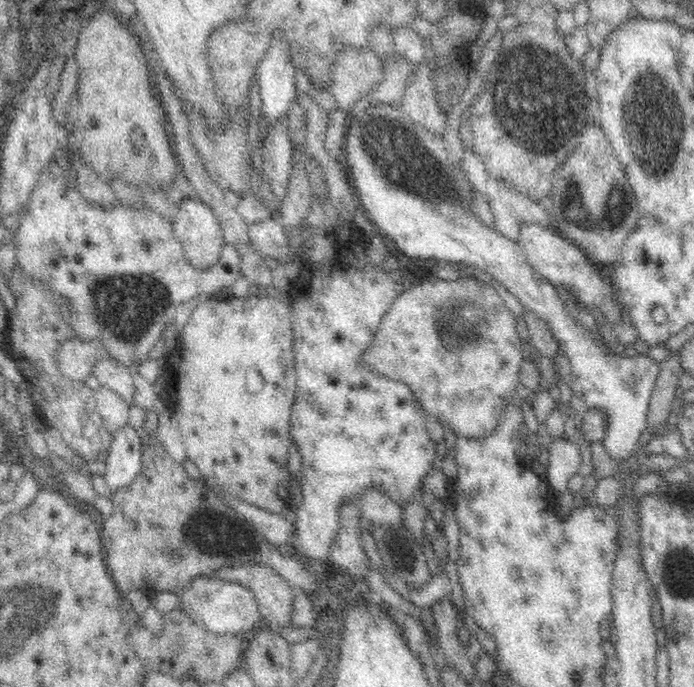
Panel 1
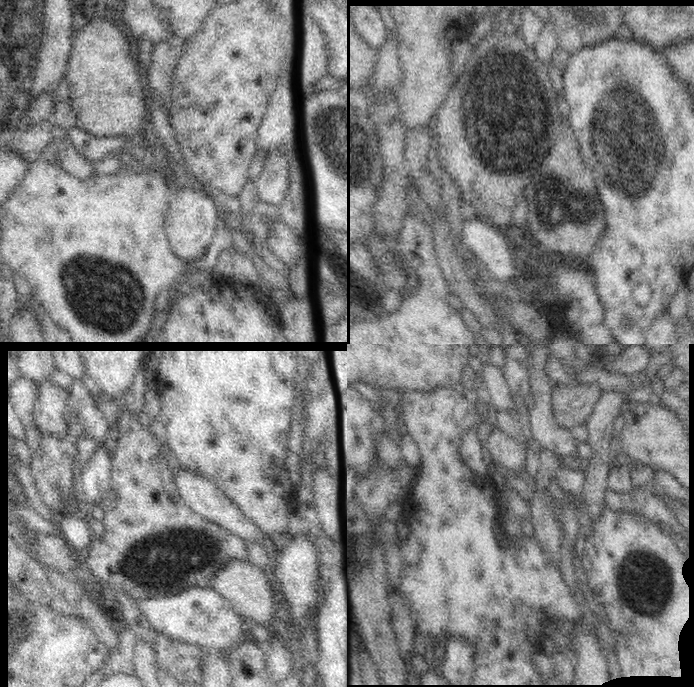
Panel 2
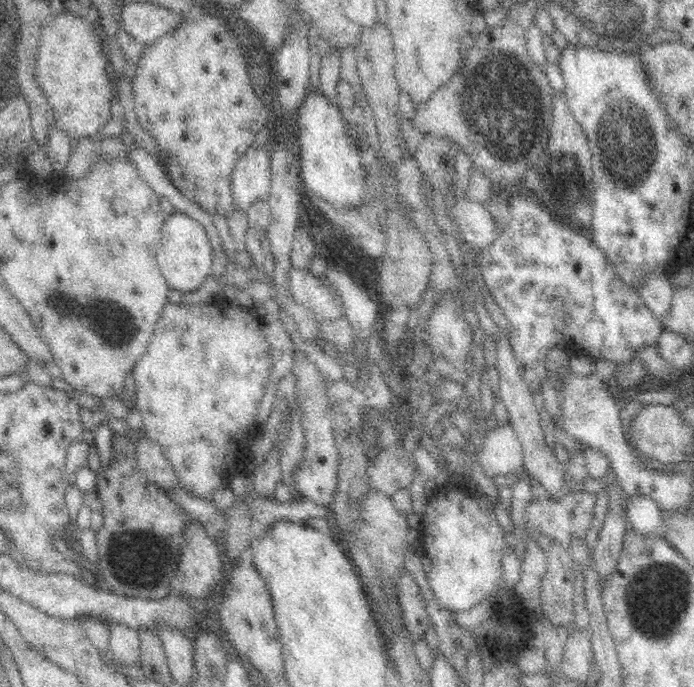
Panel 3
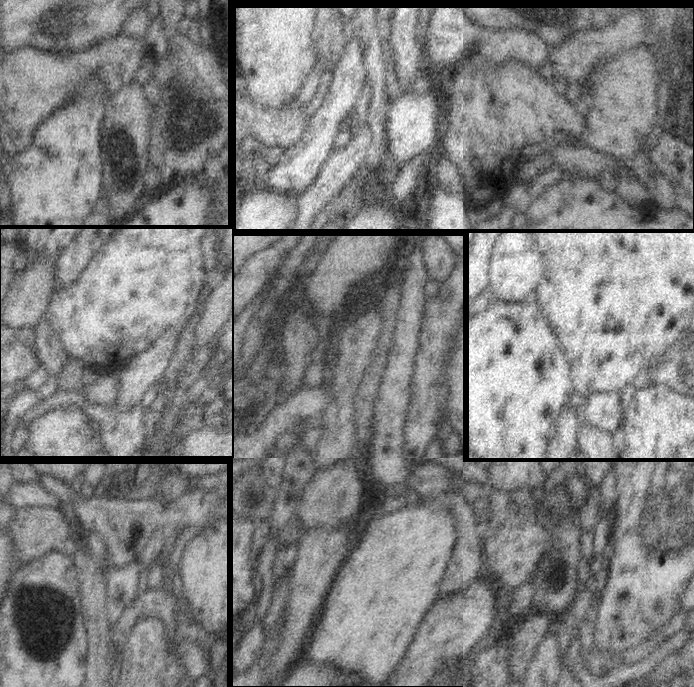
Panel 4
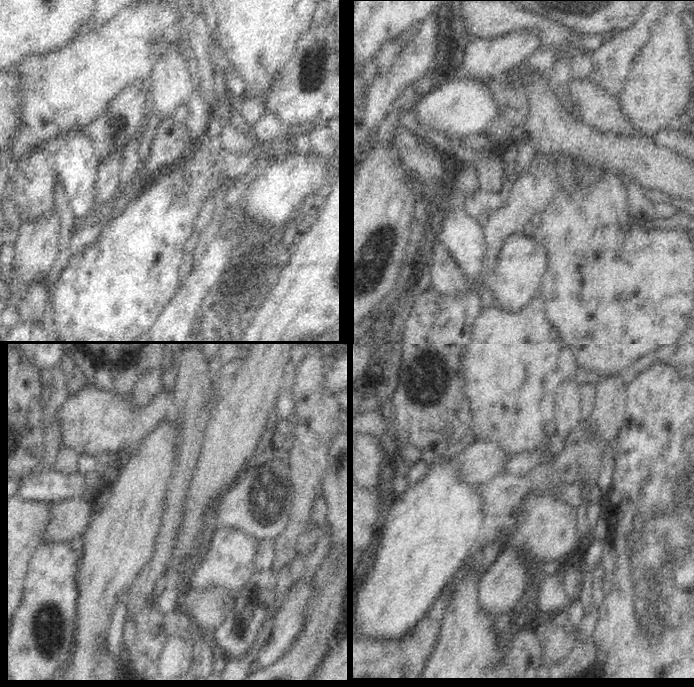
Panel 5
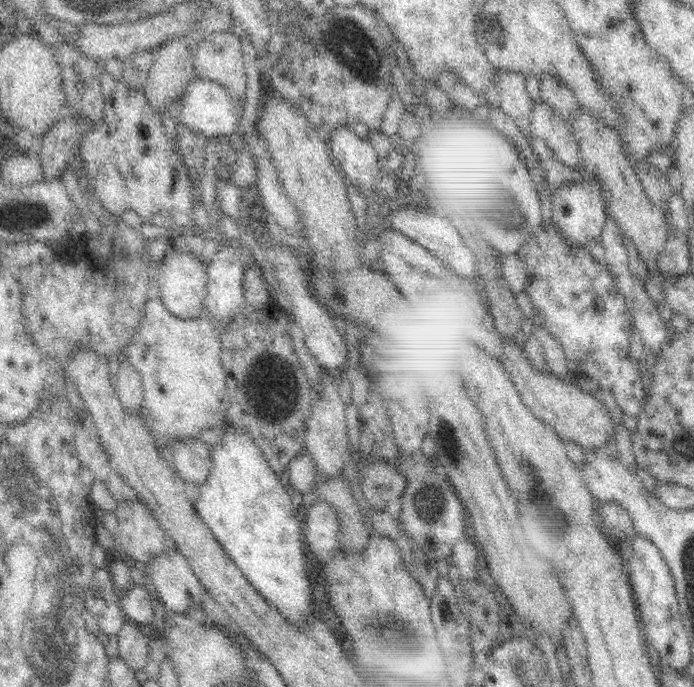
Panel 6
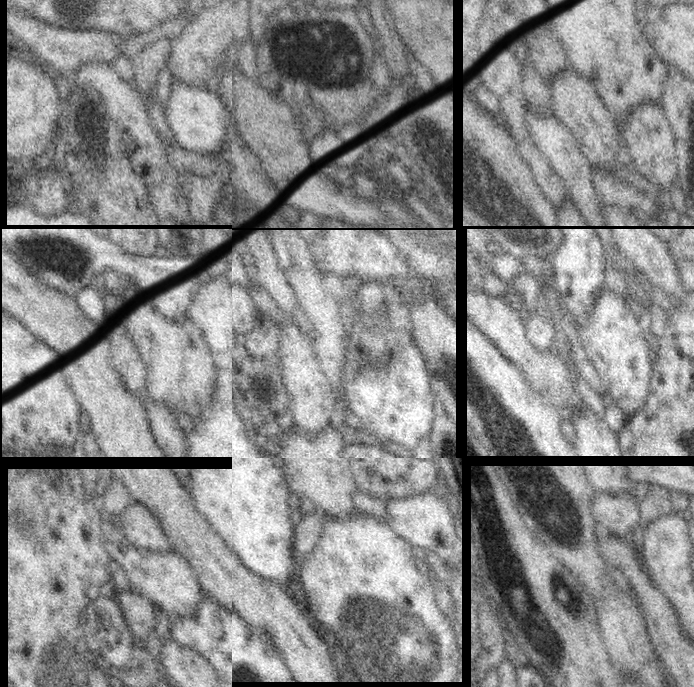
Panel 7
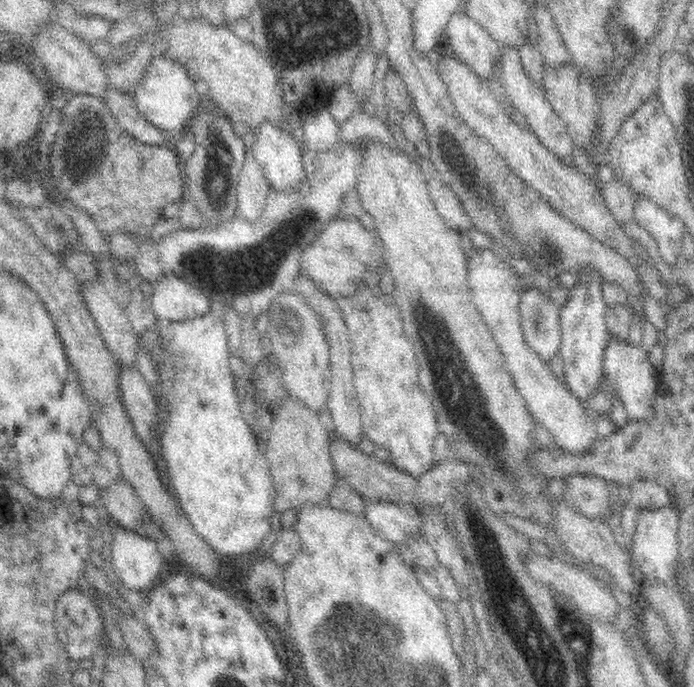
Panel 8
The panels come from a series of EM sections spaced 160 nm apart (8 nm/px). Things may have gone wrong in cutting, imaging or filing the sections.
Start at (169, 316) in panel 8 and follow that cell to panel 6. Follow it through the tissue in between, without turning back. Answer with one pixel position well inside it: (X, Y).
(182, 276)

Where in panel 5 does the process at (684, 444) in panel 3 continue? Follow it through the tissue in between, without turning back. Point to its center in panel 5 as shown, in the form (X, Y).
(93, 421)

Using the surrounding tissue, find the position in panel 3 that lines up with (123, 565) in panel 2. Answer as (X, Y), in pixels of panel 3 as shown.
(105, 558)

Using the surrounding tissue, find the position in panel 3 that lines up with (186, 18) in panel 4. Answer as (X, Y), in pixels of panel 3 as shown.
(503, 8)

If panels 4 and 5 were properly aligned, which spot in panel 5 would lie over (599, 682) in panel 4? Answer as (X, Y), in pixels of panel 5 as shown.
(607, 658)

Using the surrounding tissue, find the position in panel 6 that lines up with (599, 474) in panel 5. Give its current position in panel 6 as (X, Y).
(99, 483)

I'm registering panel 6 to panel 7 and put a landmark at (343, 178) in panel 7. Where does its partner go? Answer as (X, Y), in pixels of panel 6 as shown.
(360, 184)

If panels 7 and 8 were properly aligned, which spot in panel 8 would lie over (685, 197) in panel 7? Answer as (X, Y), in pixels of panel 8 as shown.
(686, 207)

